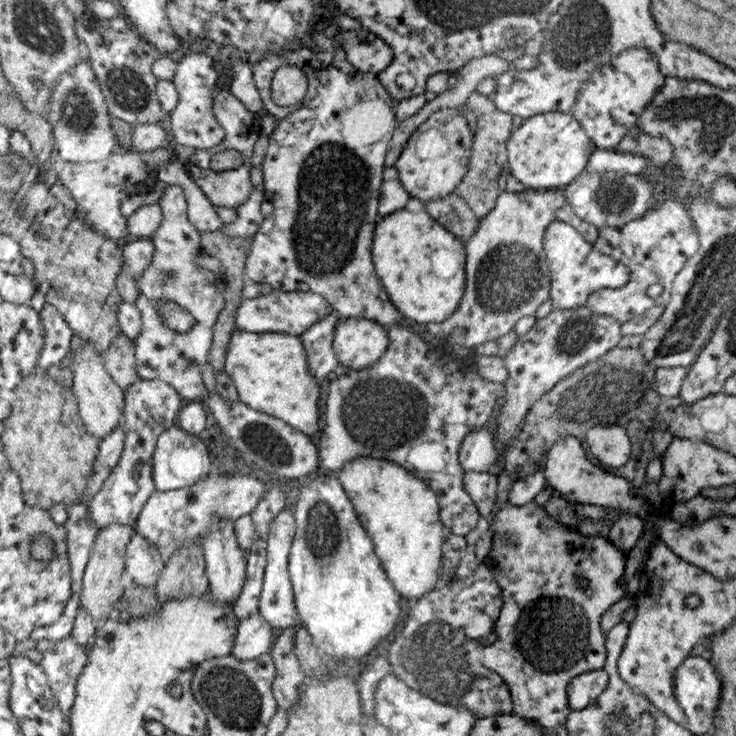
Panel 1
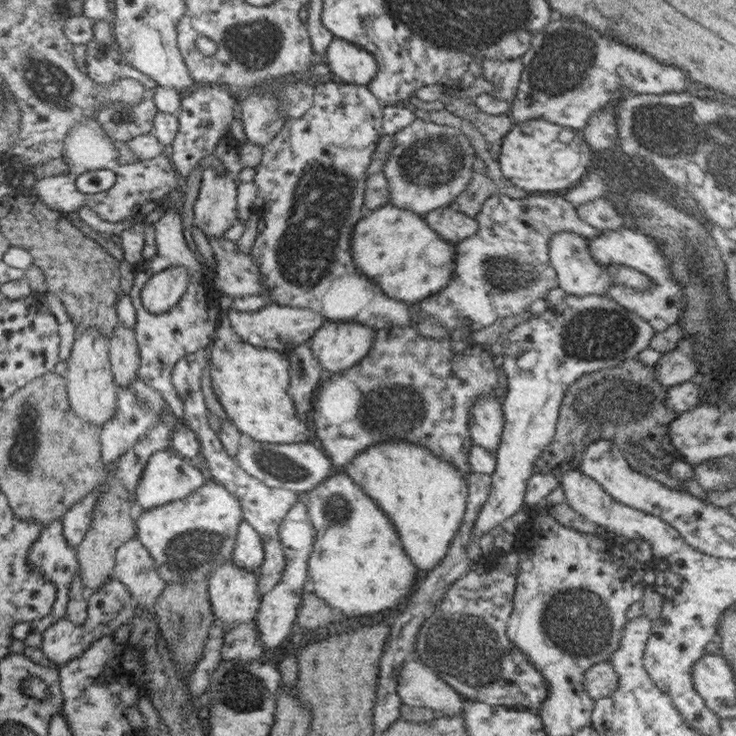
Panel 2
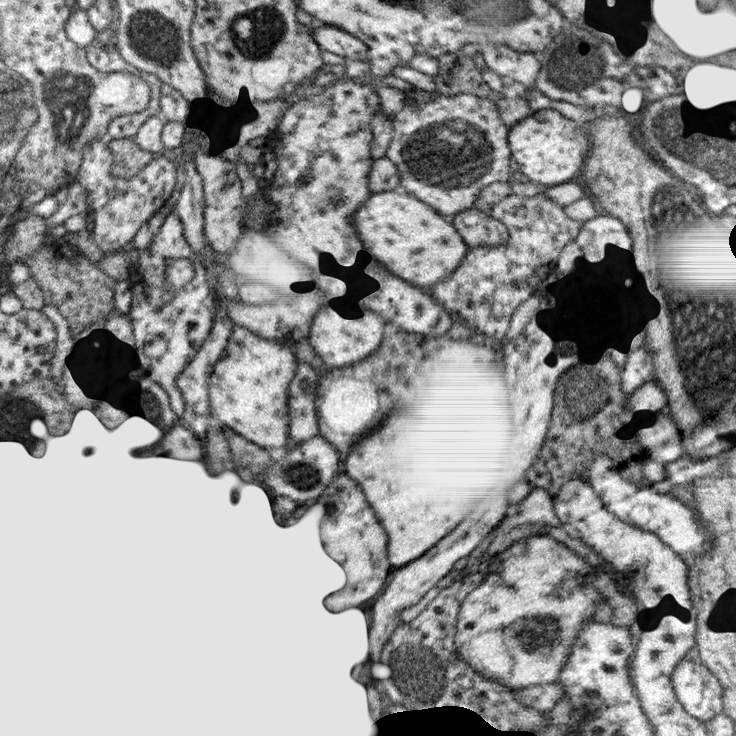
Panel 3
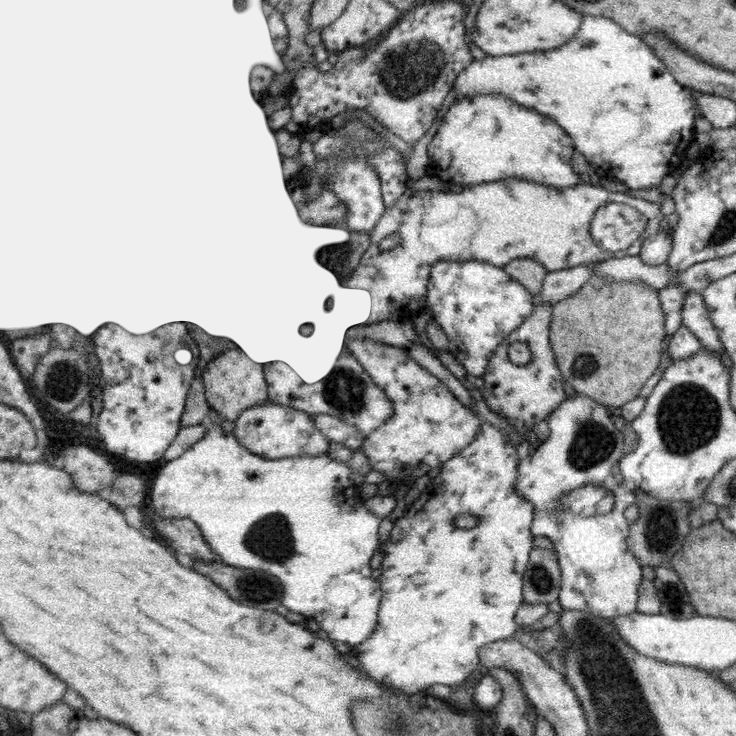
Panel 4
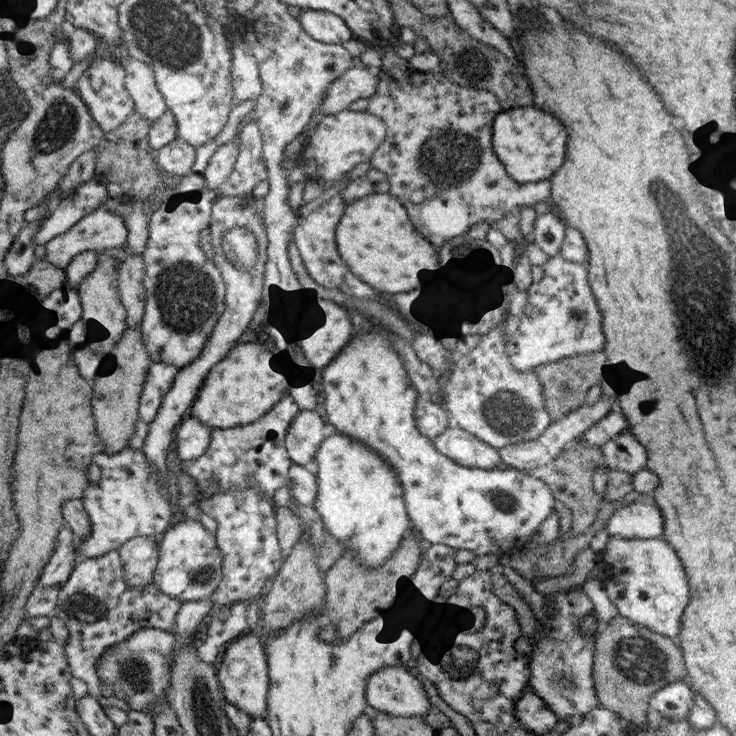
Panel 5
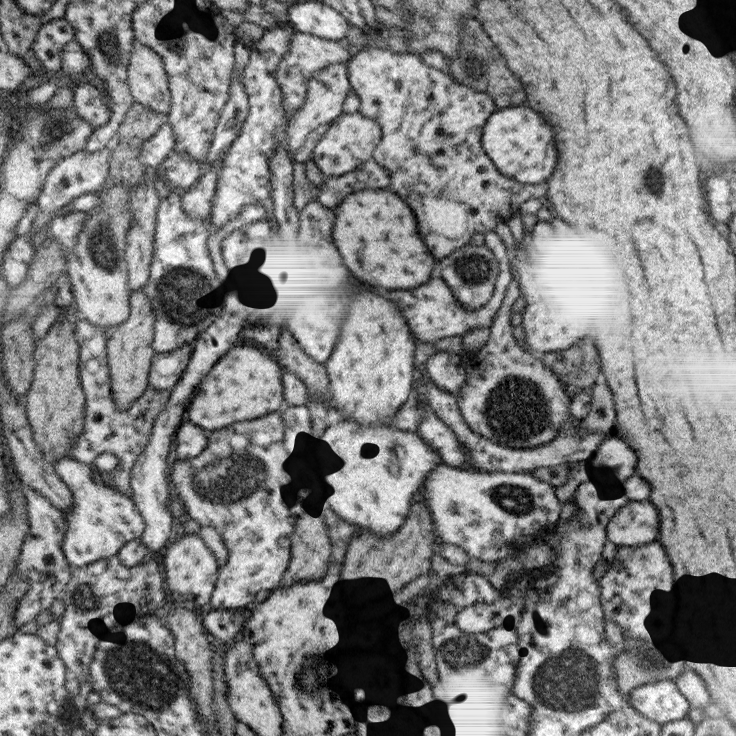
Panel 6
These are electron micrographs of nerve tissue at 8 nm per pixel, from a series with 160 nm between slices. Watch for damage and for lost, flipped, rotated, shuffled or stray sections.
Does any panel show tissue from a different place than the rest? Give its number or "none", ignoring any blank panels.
4

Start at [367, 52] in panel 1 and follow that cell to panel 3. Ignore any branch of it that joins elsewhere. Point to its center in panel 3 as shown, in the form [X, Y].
[343, 44]

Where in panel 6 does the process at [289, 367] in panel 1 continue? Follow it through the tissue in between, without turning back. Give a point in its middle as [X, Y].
[248, 384]

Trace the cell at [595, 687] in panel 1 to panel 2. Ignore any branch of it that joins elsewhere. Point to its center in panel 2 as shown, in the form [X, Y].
[601, 681]

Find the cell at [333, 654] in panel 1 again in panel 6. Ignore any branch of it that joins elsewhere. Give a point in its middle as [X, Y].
[371, 472]

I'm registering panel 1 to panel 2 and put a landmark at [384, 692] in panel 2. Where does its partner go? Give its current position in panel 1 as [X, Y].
[365, 712]

